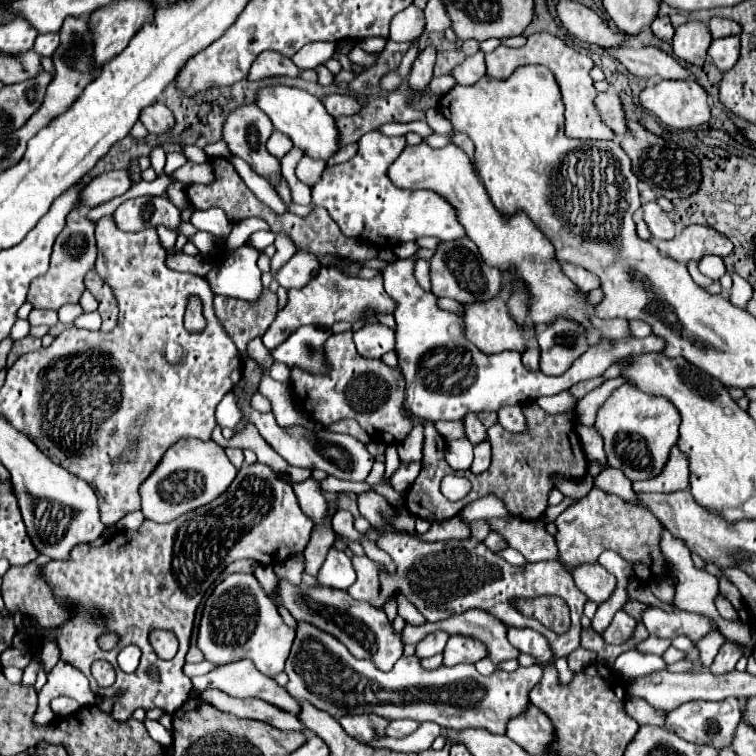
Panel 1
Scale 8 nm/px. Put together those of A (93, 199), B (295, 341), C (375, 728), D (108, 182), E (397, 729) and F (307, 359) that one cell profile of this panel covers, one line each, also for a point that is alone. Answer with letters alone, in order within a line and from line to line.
A D
B F
C
E

